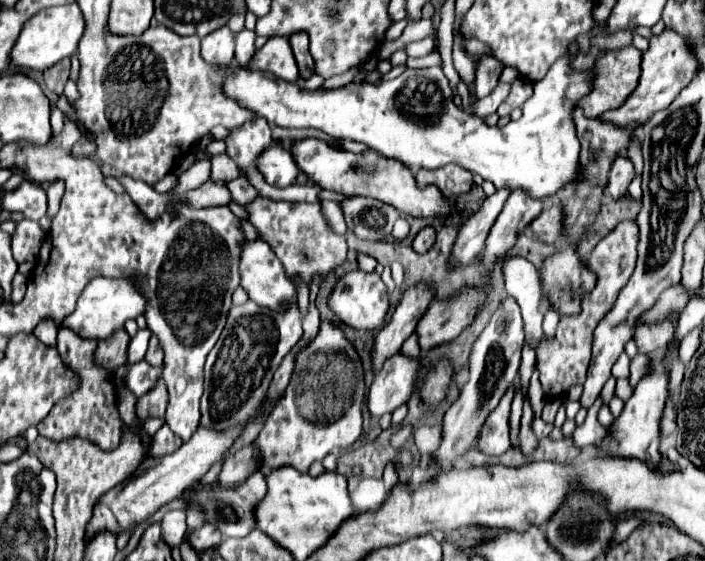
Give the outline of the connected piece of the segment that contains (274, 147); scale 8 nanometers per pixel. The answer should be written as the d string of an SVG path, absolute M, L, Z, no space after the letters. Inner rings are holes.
M279 142L269 144L269 148L263 150L263 156L255 162L259 172L263 172L263 178L271 186L285 188L295 182L295 178L301 174L297 164L293 162L291 152L287 152Z

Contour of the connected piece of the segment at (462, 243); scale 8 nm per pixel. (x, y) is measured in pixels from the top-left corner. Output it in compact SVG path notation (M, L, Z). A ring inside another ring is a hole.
M501 188L493 196L487 196L485 202L481 204L479 212L475 216L471 216L459 228L459 236L457 236L457 242L453 248L453 262L455 264L469 264L469 262L473 262L473 258L479 252L483 252L487 232L491 230L491 224L495 222L495 218L503 210L503 204L509 194L511 192L507 192L507 188Z

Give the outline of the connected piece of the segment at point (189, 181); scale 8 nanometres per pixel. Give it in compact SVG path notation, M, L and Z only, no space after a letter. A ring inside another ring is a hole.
M209 160L196 162L189 170L179 176L178 185L169 193L178 195L188 190L196 189L209 179L210 168Z

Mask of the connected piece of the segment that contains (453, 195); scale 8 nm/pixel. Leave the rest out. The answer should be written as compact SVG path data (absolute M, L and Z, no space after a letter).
M449 164L447 168L439 170L419 170L415 174L415 180L419 180L419 188L435 184L443 192L443 196L447 196L447 200L457 200L473 186L473 174L465 168L459 168L459 164Z

